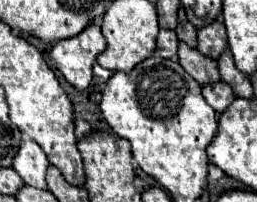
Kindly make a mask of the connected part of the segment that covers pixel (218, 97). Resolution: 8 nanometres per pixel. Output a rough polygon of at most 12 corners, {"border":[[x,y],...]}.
{"border":[[220,81],[206,85],[206,103],[222,113],[236,99],[230,85]]}

